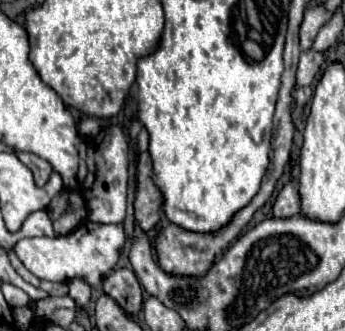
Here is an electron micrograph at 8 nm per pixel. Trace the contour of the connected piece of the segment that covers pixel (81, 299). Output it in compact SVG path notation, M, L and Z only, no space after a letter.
M73 279L69 283L69 297L75 301L77 307L87 307L87 303L91 299L91 287L87 283L83 283L83 281Z

